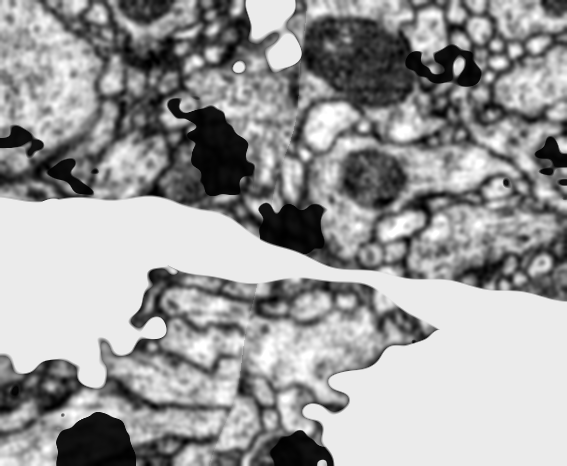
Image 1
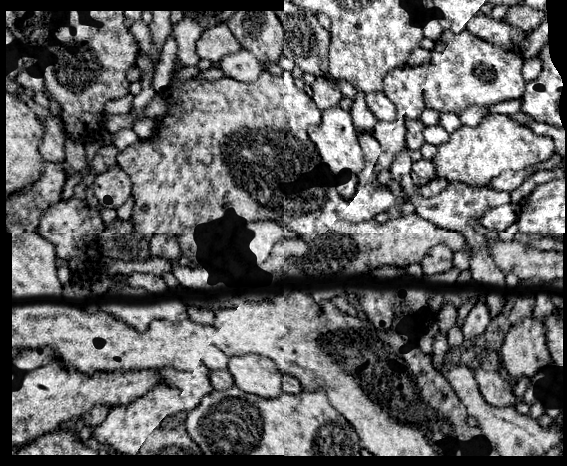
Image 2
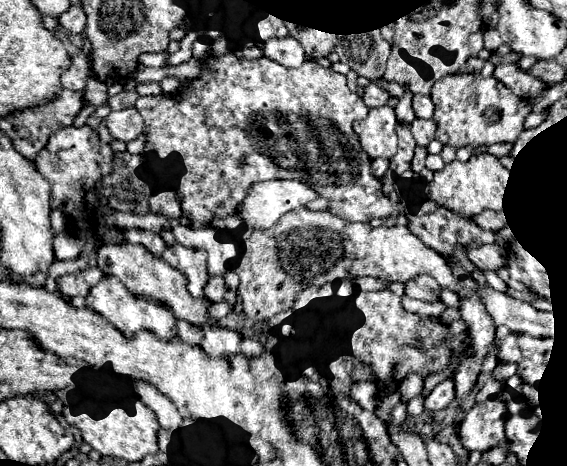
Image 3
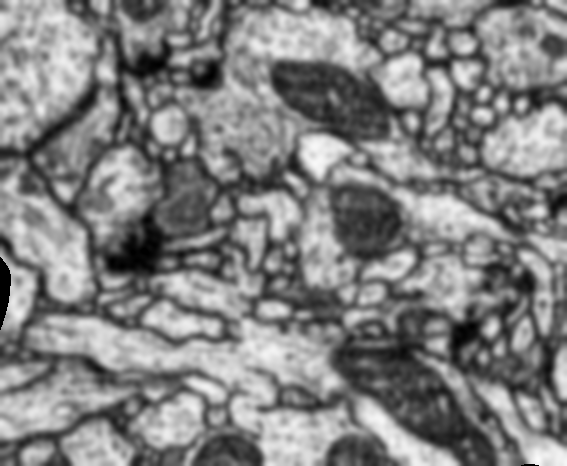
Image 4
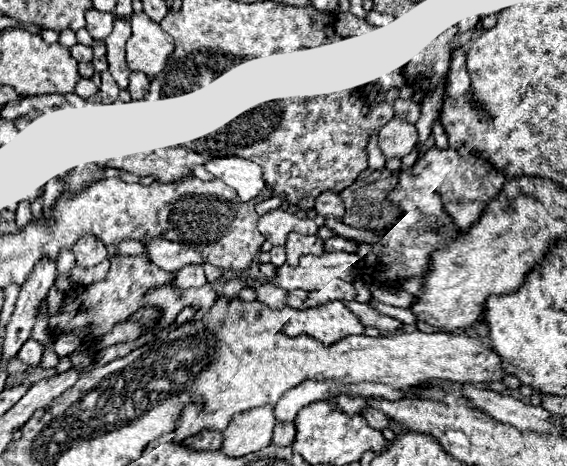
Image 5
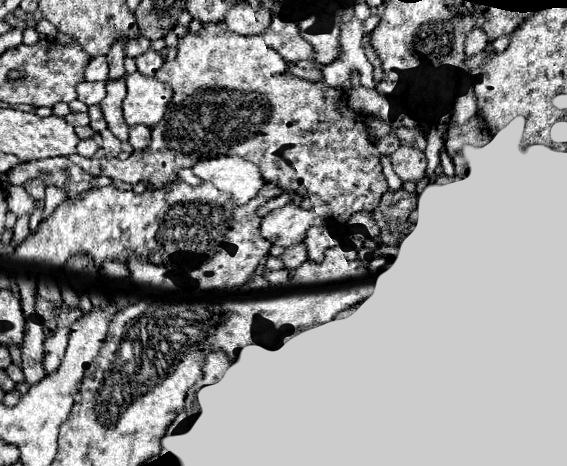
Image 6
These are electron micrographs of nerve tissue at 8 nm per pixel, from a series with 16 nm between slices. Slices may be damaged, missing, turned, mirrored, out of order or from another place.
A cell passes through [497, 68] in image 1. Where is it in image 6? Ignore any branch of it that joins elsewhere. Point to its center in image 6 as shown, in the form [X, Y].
[75, 119]

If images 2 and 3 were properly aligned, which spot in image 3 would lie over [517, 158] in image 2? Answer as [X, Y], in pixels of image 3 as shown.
[495, 199]

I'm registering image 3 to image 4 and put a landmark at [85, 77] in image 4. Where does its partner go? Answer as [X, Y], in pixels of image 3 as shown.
[51, 80]

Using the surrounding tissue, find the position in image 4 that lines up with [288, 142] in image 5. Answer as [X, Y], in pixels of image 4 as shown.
[269, 103]

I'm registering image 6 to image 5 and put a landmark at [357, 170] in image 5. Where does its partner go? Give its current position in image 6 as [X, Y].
[380, 193]

